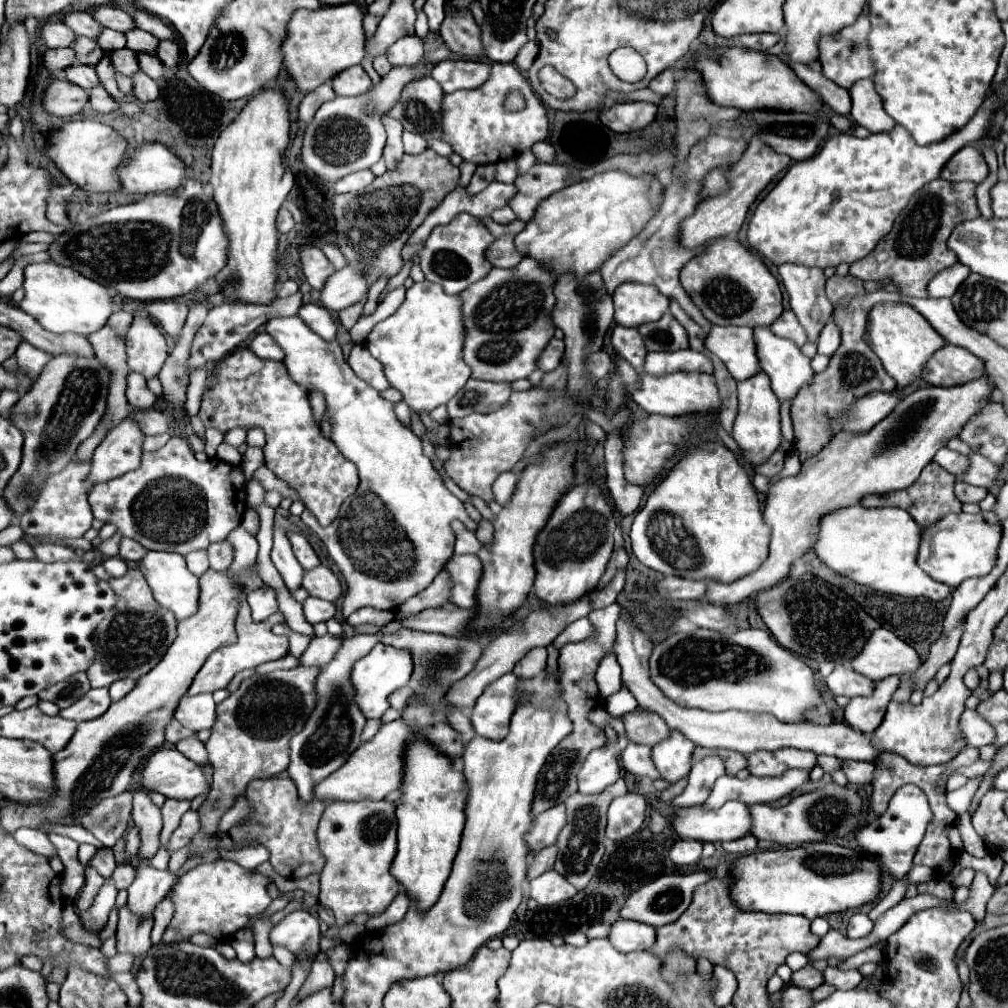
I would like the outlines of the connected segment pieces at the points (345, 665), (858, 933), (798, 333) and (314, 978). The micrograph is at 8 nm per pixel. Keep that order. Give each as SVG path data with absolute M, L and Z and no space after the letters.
M392 621L378 635L354 635L354 637L346 637L342 641L342 647L334 655L334 659L326 667L322 667L322 671L320 671L320 675L316 679L318 705L316 705L314 713L310 715L310 719L306 721L306 729L302 733L298 733L292 739L292 743L290 743L292 753L290 753L288 775L296 783L298 799L302 803L320 801L318 797L314 797L314 785L318 785L318 781L326 779L332 771L336 771L338 767L342 767L344 761L360 745L360 735L362 735L362 729L366 725L366 719L360 713L360 709L356 707L356 703L354 703L354 689L352 689L352 685L348 681L352 663L358 661L360 657L364 657L374 645L380 642L384 633L392 633L401 628L404 627L398 622Z
M854 913L848 921L848 937L850 939L860 939L860 937L866 937L872 933L872 919L864 913Z
M788 309L788 311L784 311L772 325L770 325L770 329L772 329L772 333L774 335L778 335L778 337L786 337L786 339L790 339L790 341L794 341L798 347L802 347L804 343L806 343L806 331L802 329L802 325L798 323L798 319L796 319L796 315Z
M320 951L312 963L312 971L310 971L306 983L302 985L302 989L296 997L300 997L300 995L304 997L306 993L314 993L322 987L332 987L332 983L334 983L334 969L328 961L328 955L324 951Z

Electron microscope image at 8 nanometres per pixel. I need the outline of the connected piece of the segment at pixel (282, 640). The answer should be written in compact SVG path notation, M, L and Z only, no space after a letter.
M246 601L240 603L240 611L238 611L238 617L236 617L236 643L234 645L228 645L228 647L222 647L222 649L216 649L208 659L206 663L202 665L202 669L198 671L198 677L194 677L190 689L188 689L188 695L198 695L198 693L214 693L216 689L226 689L226 685L230 683L230 679L242 671L242 669L254 669L256 665L260 663L266 663L266 661L274 661L274 659L280 659L288 653L288 637L278 637L272 633L272 627L276 623L284 623L284 615L282 613L274 613L274 617L268 617L266 621L262 623L254 623L250 613L248 613L248 605Z

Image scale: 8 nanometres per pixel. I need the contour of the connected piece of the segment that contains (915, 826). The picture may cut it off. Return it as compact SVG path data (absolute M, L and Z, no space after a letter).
M904 785L894 793L888 811L882 817L874 819L864 827L854 829L852 835L856 839L858 849L868 857L876 859L882 865L882 871L886 871L894 879L902 879L912 867L912 859L916 855L916 849L924 837L930 819L932 819L932 811L926 795L916 785Z

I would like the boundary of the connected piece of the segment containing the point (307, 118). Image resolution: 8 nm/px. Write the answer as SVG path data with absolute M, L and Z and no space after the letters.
M320 85L318 89L306 93L306 97L304 97L302 103L300 103L300 121L310 123L312 117L314 117L314 113L318 111L318 107L320 107L326 99L334 99L334 97L336 97L336 93L334 93L334 89L332 89L330 85Z

